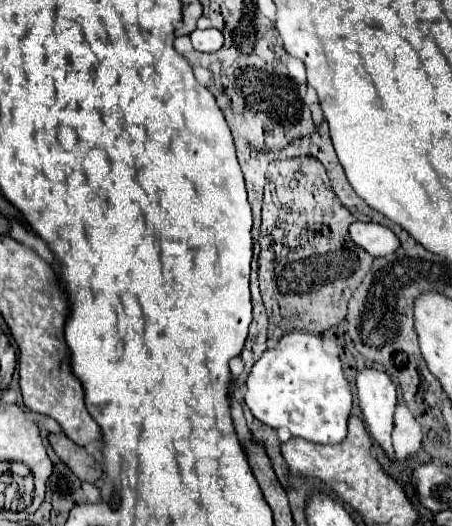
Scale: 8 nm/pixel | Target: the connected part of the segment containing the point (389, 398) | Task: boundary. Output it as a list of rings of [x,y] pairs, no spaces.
[[[363,366],[357,368],[357,396],[371,436],[381,444],[389,458],[395,458],[391,444],[393,412],[397,404],[395,384],[383,370]]]

